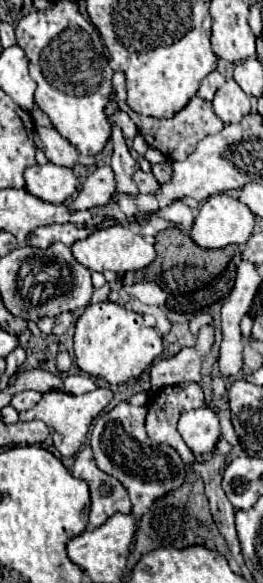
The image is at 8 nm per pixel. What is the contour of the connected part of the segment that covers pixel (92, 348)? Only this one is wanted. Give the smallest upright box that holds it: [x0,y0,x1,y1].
[73,303,163,385]

